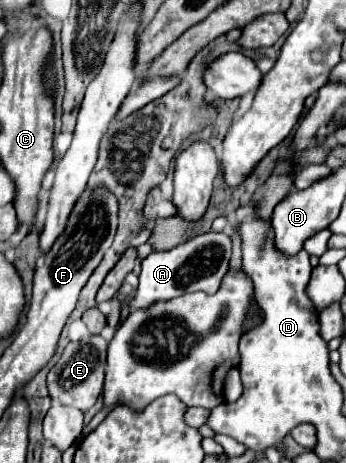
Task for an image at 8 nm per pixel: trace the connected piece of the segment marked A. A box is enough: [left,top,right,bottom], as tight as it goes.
[129,232,231,310]

